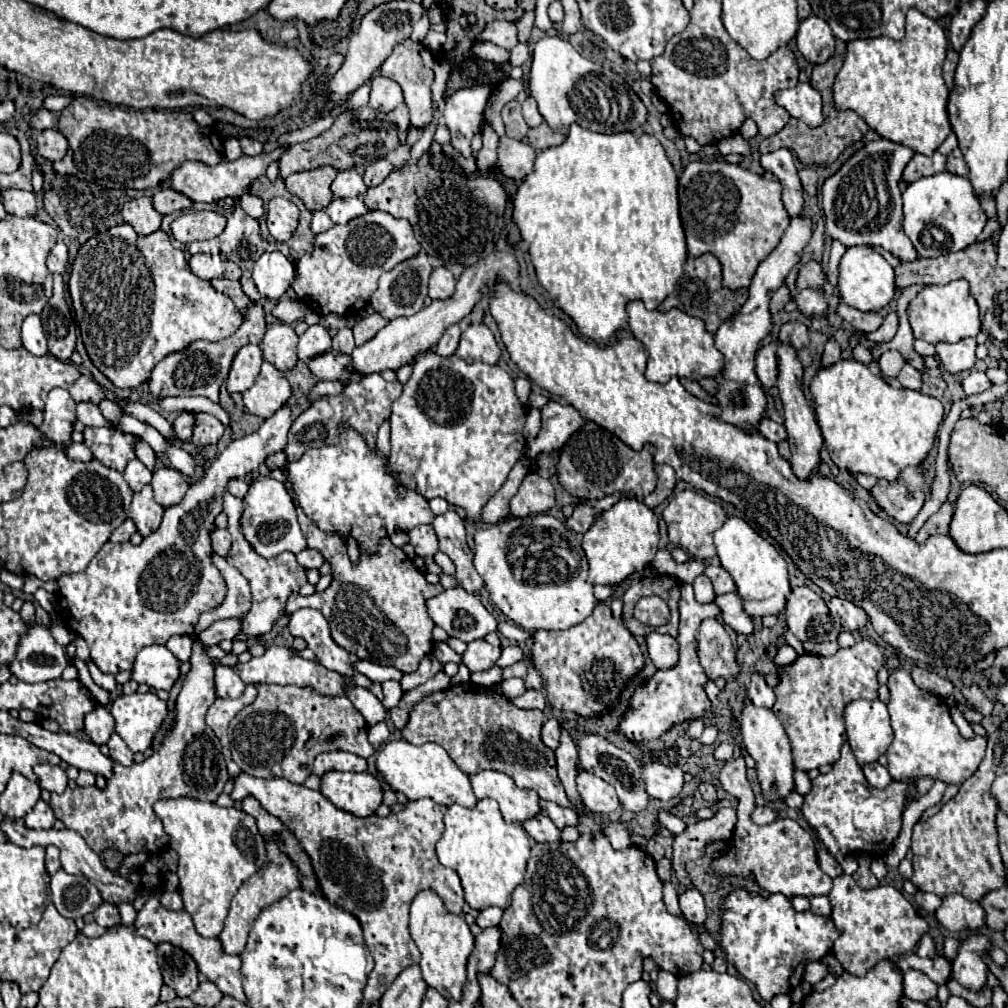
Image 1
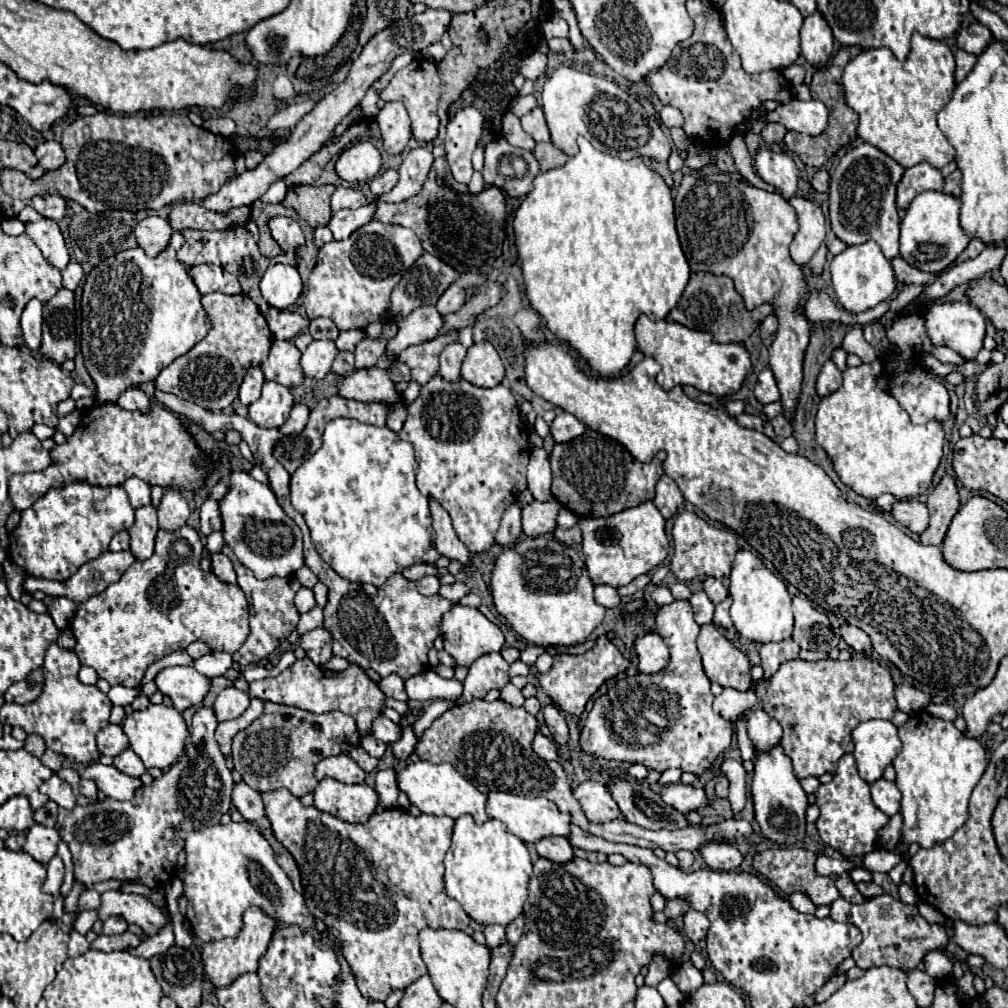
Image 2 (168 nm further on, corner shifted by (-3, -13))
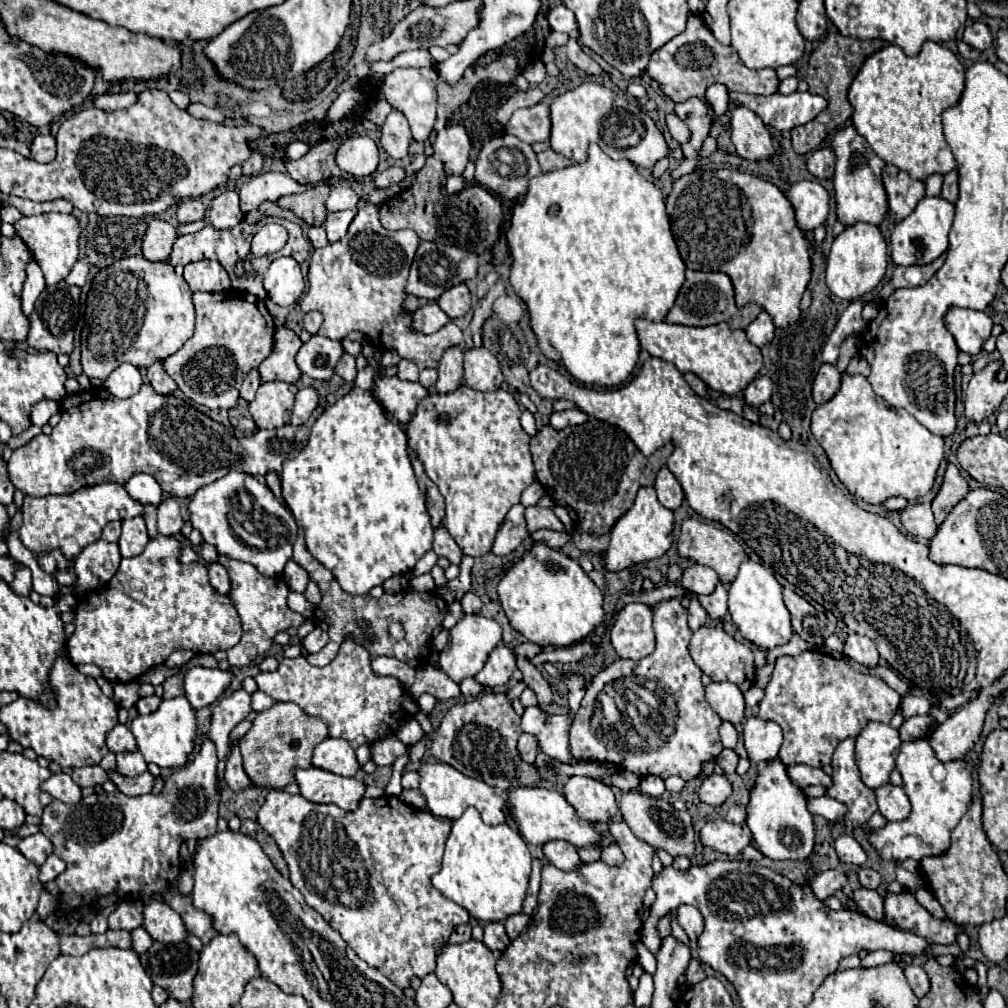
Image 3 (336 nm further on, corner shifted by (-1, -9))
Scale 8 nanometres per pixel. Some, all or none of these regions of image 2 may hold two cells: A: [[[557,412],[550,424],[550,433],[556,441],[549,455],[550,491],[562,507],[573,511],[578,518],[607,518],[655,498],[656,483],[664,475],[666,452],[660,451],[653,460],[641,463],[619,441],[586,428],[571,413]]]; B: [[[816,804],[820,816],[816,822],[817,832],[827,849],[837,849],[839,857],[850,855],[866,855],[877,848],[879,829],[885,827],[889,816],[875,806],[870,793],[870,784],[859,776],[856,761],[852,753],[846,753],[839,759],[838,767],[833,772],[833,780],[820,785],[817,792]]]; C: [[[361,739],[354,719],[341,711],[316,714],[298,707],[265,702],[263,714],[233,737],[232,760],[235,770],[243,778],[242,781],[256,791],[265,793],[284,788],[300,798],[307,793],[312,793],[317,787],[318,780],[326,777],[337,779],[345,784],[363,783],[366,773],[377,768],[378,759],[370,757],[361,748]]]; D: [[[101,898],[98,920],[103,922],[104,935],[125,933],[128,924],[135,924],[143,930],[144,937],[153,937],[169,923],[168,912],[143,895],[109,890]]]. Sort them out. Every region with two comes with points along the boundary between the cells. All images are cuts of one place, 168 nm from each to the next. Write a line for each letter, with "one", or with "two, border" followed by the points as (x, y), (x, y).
A: two, border (586, 428), (578, 436), (556, 443)
B: one
C: two, border (366, 772), (347, 753), (339, 751), (314, 765), (313, 773), (317, 780)
D: two, border (103, 922), (110, 915), (114, 914), (123, 918), (128, 923)

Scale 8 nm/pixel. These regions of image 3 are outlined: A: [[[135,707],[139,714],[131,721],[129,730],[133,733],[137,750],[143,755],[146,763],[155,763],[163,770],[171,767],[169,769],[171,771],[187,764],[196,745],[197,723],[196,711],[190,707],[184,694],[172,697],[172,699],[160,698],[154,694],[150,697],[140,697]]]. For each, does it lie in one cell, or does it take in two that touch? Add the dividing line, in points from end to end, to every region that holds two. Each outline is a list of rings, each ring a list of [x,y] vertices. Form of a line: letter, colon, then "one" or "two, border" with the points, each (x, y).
A: two, border (162, 698), (155, 710), (146, 714), (139, 714)

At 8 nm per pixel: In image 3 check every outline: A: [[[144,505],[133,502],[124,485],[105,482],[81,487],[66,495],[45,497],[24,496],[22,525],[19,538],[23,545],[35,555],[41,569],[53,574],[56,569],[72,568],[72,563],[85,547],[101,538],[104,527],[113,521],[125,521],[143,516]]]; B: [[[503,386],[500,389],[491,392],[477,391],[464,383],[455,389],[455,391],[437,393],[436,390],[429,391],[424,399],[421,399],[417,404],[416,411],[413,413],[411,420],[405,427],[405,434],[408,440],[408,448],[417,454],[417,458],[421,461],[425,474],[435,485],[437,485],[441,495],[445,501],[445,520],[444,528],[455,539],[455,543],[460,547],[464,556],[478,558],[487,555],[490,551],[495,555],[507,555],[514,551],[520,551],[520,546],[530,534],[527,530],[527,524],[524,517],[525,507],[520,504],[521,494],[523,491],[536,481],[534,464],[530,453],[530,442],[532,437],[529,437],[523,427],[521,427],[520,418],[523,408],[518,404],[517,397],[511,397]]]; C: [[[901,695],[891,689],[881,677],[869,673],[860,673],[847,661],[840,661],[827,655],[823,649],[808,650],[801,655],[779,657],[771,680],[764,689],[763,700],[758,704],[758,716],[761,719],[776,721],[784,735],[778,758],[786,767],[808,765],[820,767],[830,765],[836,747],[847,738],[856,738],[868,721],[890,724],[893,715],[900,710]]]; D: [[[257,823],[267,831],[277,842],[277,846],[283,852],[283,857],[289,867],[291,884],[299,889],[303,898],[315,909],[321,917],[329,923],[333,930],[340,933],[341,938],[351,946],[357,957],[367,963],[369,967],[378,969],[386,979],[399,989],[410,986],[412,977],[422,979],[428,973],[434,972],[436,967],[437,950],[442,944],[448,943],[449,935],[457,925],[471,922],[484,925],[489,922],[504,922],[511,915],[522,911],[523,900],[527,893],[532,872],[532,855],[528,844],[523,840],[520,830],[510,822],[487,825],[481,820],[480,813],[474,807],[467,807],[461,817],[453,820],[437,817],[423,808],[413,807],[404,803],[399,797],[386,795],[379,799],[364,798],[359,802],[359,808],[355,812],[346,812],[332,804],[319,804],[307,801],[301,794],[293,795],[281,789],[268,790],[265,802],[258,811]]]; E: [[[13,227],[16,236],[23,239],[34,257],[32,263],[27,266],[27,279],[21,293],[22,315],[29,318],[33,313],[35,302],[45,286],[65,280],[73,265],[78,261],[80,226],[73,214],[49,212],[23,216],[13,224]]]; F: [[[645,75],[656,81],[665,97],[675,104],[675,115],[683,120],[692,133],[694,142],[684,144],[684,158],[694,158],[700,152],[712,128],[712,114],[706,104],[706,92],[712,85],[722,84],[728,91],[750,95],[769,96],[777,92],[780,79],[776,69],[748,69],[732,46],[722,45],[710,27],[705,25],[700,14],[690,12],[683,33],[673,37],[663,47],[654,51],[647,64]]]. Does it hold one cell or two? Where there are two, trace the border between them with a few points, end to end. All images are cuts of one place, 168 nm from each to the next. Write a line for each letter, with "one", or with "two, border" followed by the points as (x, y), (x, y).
A: two, border (37, 558), (53, 548), (57, 548), (65, 557), (73, 560)
B: two, border (519, 504), (515, 503), (504, 516), (495, 533), (491, 547), (492, 550)
C: one
D: two, border (452, 823), (445, 841), (440, 866), (430, 881), (448, 898), (460, 904), (472, 919)
E: two, border (34, 259), (41, 270), (46, 284)
F: two, border (705, 102), (699, 98), (692, 97), (676, 103)

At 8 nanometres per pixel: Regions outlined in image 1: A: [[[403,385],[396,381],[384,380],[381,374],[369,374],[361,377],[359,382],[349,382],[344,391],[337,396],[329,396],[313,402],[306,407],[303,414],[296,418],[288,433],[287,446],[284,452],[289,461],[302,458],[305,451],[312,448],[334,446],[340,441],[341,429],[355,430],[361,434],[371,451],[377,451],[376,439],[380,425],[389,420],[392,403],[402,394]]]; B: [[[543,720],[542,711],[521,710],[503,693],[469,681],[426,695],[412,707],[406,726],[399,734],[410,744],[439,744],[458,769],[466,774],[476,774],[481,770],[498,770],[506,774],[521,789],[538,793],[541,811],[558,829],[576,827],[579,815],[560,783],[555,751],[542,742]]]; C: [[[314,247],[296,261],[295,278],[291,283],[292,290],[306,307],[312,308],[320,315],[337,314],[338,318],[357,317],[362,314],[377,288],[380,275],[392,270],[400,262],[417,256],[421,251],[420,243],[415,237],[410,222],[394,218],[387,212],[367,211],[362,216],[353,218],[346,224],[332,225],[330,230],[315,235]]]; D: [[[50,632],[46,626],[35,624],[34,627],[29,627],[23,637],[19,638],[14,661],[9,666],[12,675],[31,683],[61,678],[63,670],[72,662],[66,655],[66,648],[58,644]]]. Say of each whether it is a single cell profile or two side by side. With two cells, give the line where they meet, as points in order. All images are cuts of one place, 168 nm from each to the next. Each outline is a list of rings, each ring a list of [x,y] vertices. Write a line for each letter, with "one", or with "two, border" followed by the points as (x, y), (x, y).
A: one
B: two, border (541, 800), (548, 799), (574, 809)
C: one
D: one

